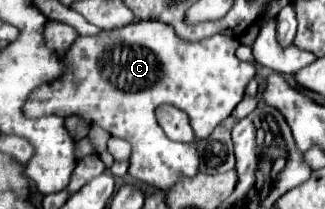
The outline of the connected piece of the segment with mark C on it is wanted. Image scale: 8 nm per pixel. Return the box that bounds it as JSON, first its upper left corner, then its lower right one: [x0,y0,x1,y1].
[24,21,256,189]

